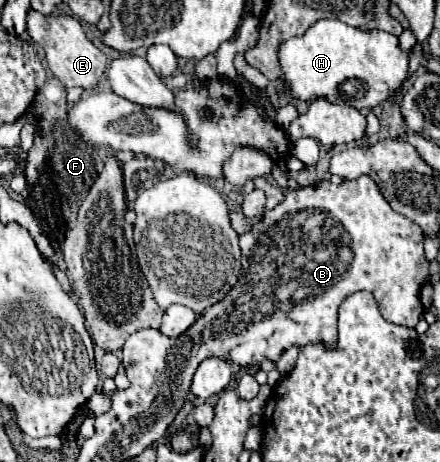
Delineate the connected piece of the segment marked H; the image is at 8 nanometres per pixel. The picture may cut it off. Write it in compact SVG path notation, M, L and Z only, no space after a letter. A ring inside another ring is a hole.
M321 19L301 37L281 41L277 57L285 95L303 103L325 97L329 103L355 109L371 109L383 103L405 81L409 65L409 57L401 51L395 35L385 31L365 33L339 19Z

